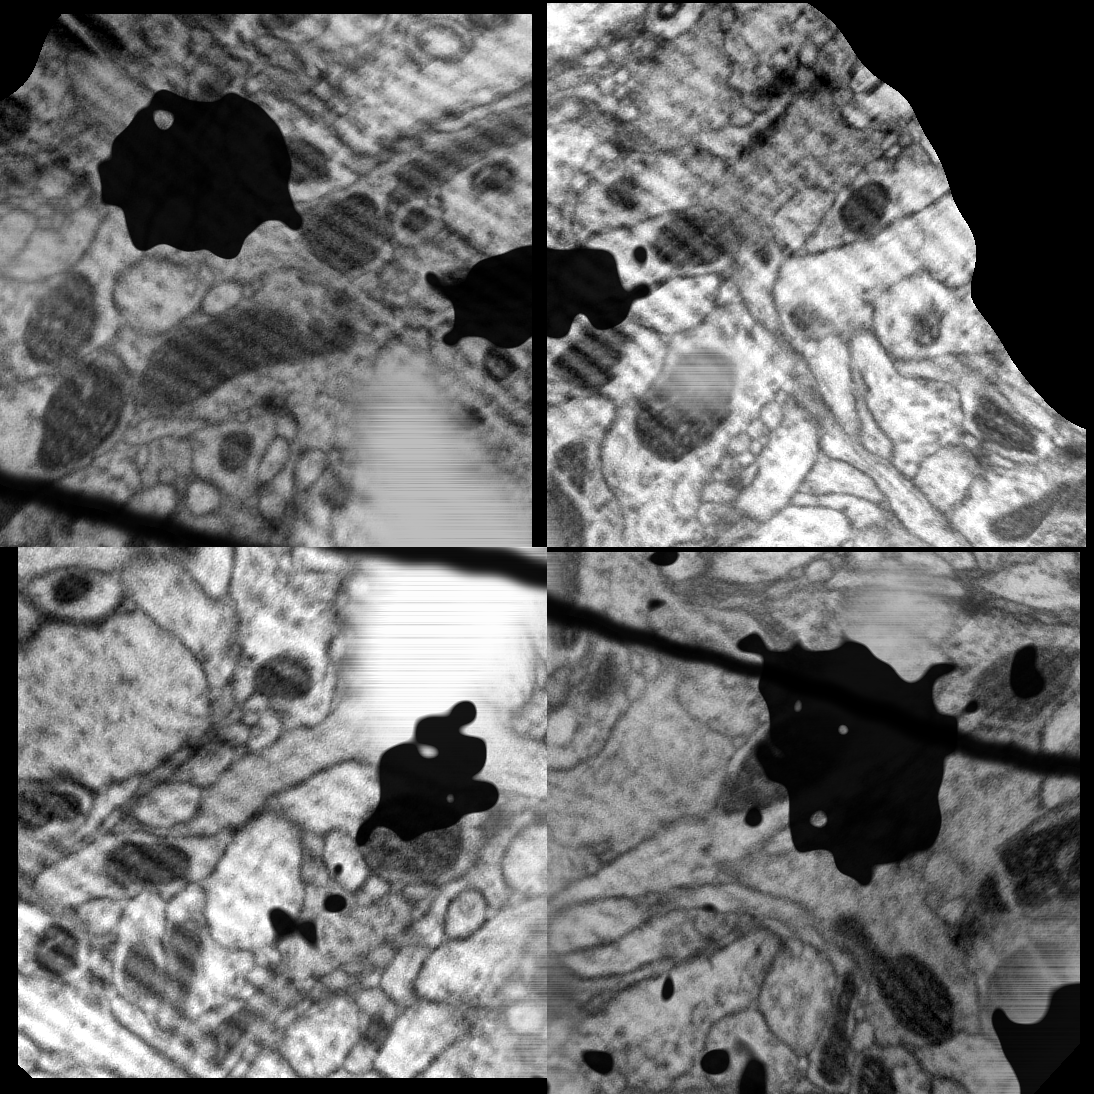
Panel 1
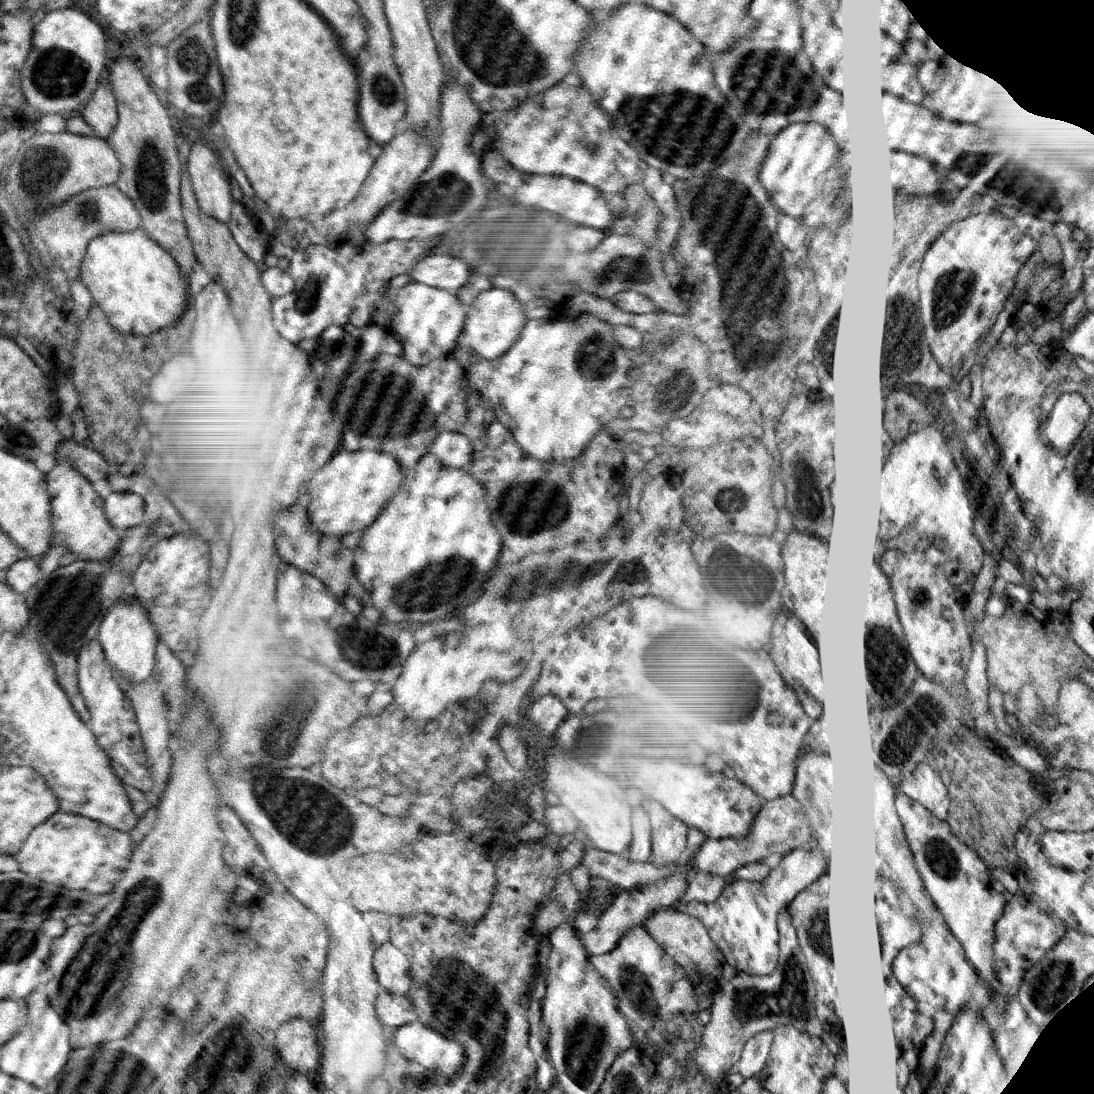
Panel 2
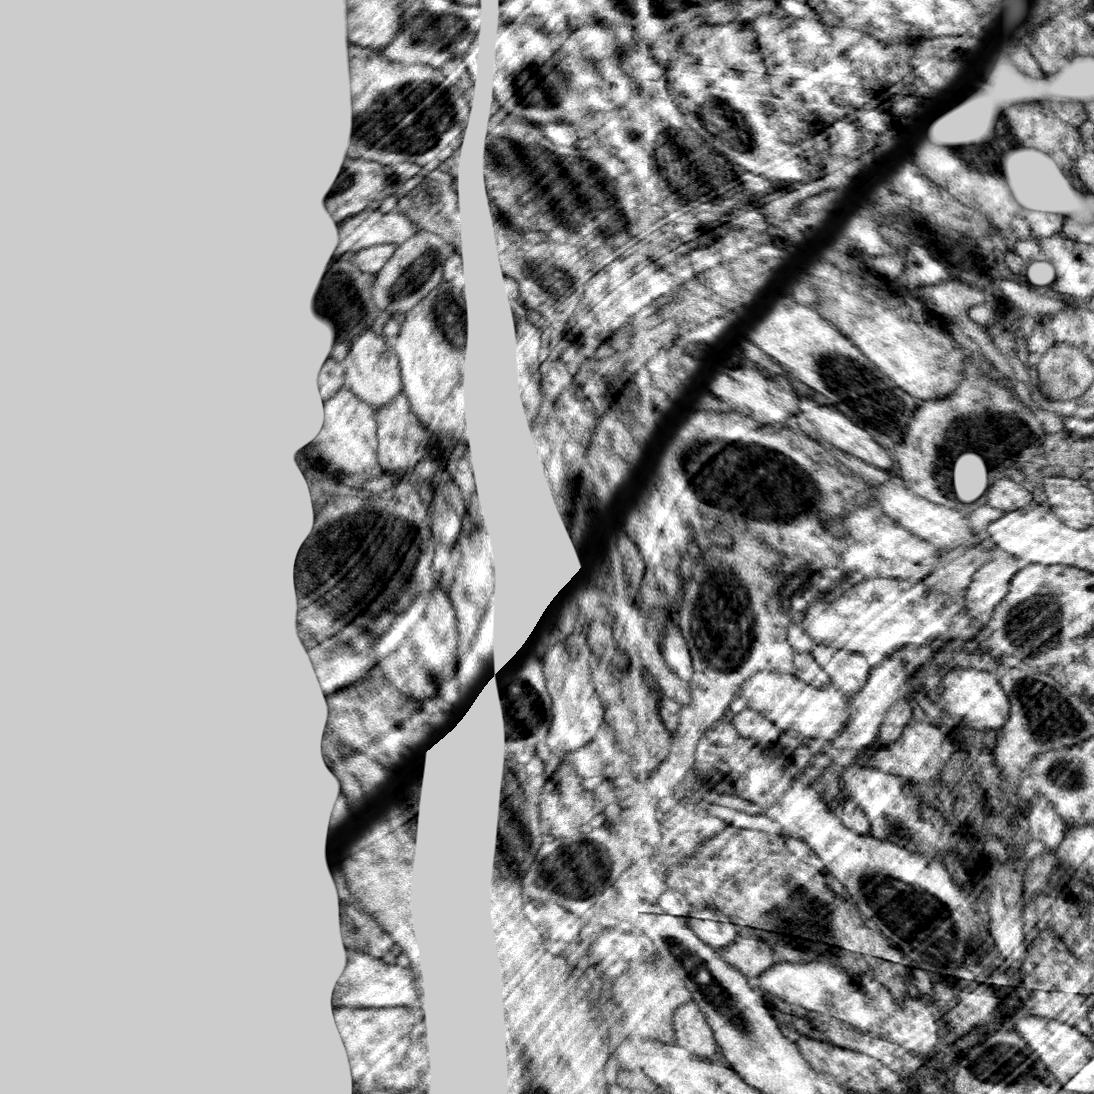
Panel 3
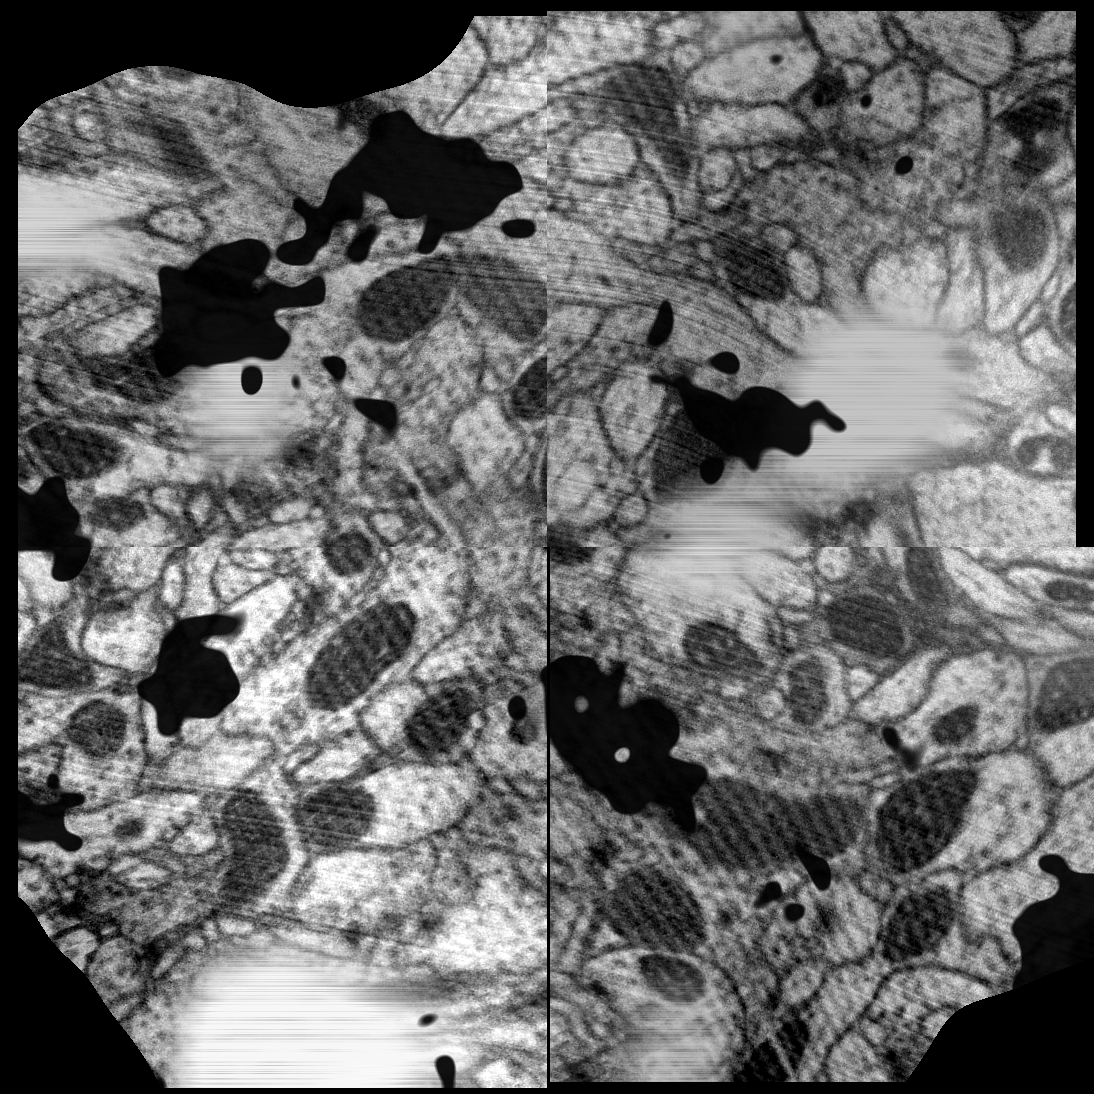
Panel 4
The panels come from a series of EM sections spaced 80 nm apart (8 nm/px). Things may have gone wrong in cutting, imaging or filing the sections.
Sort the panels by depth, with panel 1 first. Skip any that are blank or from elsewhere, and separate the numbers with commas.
1, 2, 4, 3

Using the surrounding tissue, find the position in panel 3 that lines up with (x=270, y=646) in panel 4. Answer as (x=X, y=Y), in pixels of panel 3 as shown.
(x=843, y=586)

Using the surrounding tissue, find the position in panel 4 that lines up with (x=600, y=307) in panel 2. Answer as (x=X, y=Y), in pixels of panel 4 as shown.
(x=772, y=669)

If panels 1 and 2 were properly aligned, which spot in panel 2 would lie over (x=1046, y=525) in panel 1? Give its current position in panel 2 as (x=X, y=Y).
(x=644, y=1027)

